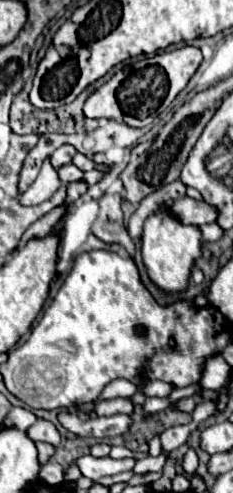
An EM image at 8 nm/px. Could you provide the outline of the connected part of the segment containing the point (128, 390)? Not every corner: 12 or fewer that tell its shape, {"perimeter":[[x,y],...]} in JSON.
{"perimeter":[[116,379],[105,387],[95,400],[129,398],[138,387],[126,379]]}

